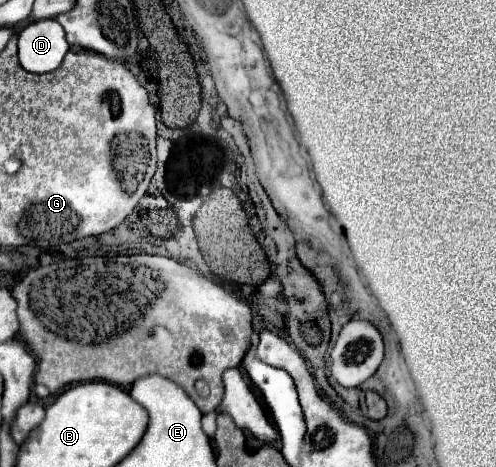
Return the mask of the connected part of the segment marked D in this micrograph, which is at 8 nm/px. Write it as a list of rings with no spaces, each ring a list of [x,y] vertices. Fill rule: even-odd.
[[[29,24],[19,34],[19,62],[33,74],[59,68],[69,44],[61,24]]]

